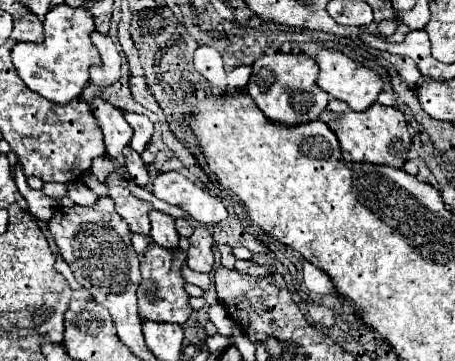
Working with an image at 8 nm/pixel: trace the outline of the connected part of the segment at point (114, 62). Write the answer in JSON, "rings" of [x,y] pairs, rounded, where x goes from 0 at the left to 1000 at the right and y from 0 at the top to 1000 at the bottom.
{"rings":[[[209,86],[200,97],[200,114],[213,130],[226,175],[218,186],[213,180],[200,186],[200,219],[196,224],[204,235],[213,235],[218,247],[231,247],[266,213],[266,158],[262,158],[262,141],[253,136],[240,97],[222,97],[222,91]]]}

